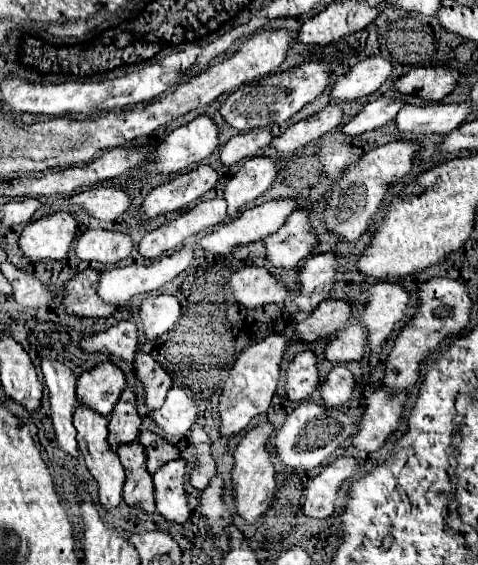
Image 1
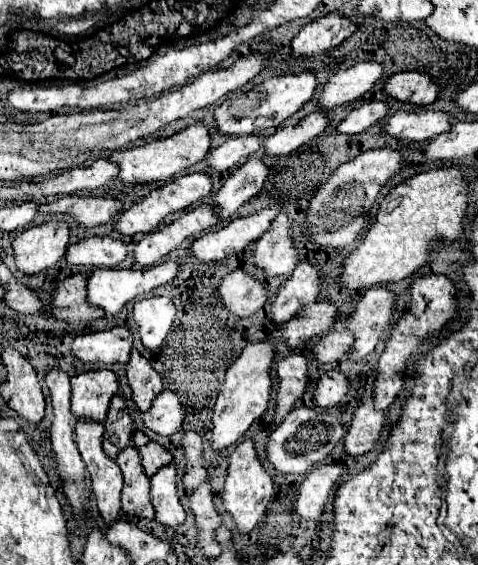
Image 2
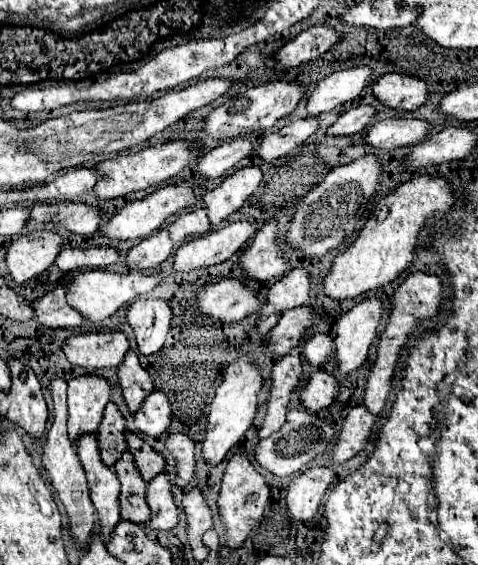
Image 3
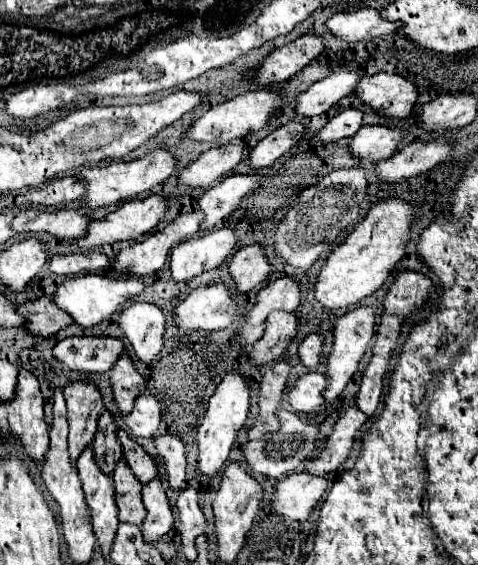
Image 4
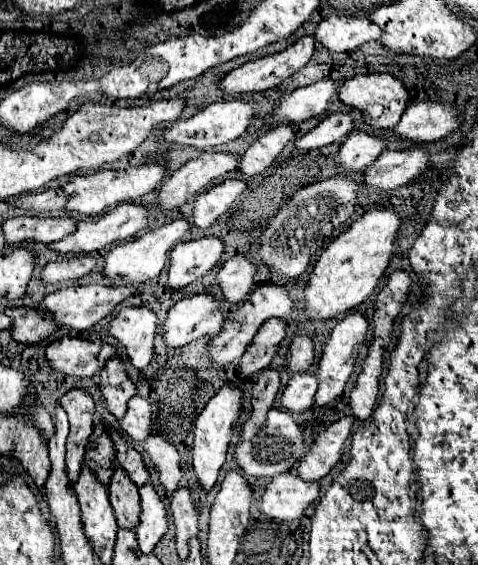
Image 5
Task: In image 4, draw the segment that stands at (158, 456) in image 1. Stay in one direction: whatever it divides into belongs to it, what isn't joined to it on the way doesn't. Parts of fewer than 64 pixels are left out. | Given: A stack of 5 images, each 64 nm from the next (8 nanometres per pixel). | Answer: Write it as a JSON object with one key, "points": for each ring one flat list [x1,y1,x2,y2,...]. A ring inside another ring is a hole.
{"points":[[116,430,116,434,122,444,122,452,124,452,122,458,126,460,126,464,130,466,130,470,138,478,138,482,146,484,152,478,156,478,156,464,154,464,152,456,148,456,140,444,136,444,130,436,126,436,124,430]]}

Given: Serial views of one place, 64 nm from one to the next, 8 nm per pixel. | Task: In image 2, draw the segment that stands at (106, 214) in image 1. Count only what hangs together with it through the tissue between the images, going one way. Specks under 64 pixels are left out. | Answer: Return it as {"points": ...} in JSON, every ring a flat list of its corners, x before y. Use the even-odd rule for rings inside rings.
{"points":[[64,196,48,204,40,204,38,212,48,216,48,214,68,214,74,218,74,222,88,230,96,228,112,218,118,216,120,212,120,200,116,198,92,198,92,196]]}

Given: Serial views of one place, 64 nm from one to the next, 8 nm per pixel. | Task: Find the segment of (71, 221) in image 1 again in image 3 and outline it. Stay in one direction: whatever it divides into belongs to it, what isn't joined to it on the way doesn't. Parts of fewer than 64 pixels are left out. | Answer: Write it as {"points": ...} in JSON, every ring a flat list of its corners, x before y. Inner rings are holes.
{"points":[[32,230,30,234,16,238,6,252,6,268,10,278,22,286,52,266,60,248,62,238,50,230]]}

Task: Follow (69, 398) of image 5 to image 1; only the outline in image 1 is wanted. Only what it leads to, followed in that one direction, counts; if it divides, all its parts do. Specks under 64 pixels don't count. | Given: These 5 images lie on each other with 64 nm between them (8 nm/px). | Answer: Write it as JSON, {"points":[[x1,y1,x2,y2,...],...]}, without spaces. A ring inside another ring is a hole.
{"points":[[104,362,78,376,76,400,84,406,94,408,94,412,108,416,110,410,116,406,114,402,118,402,124,384,126,384,124,372,110,362]]}

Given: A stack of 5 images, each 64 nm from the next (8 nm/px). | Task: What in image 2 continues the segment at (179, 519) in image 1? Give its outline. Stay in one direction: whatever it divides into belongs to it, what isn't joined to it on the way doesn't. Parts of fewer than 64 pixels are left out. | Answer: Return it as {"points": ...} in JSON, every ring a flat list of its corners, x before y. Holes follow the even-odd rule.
{"points":[[172,464,164,466,150,478,150,482,152,482,150,496,152,496,152,506,156,510,156,520,162,526,170,526,170,528,184,524,186,512,178,500,178,492,176,492,178,474,174,466]]}

